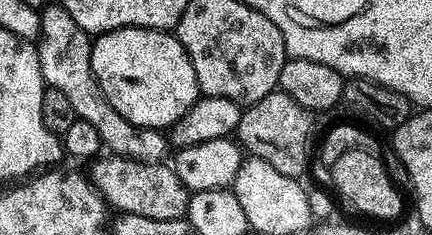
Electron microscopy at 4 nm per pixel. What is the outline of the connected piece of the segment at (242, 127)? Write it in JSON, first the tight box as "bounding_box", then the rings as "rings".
{"bounding_box":[234,91,316,179],"rings":[[[273,91],[241,112],[234,137],[245,154],[266,159],[274,171],[282,171],[282,175],[300,179],[307,171],[308,164],[314,161],[312,136],[316,133],[316,125],[312,121],[315,121],[313,114],[294,103],[290,95]]]}

